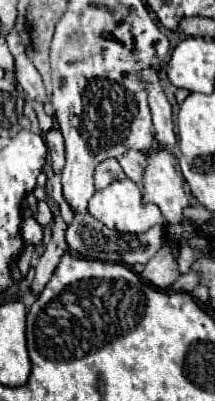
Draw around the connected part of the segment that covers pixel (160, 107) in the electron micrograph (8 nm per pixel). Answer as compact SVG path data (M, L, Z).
M145 70L143 82L149 90L149 108L153 114L153 136L161 148L173 148L177 144L173 132L173 118L171 118L171 104L167 102L163 88L153 70Z

